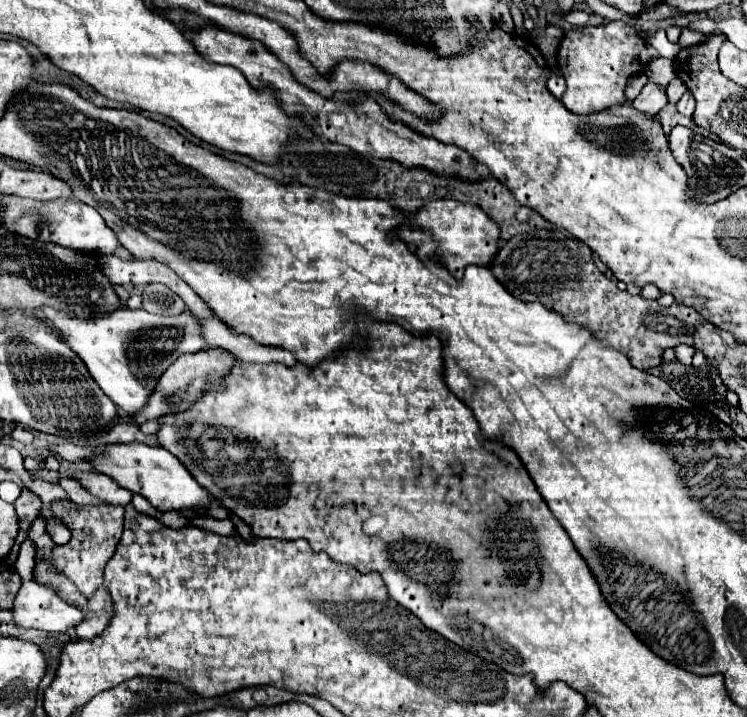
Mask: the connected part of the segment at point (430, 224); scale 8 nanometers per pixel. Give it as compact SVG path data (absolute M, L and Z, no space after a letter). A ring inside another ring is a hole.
M435 199L429 203L429 207L415 213L411 217L411 221L419 229L401 227L397 231L397 237L403 239L417 257L441 259L443 265L447 265L447 269L457 279L463 277L465 267L469 267L469 265L489 267L493 263L493 257L499 251L499 247L497 247L499 227L495 225L495 221L491 217L487 217L473 203L459 203L453 199Z

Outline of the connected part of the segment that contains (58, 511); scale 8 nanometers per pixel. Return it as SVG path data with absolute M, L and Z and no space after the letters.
M65 499L65 501L55 501L53 503L53 511L57 517L61 517L73 531L73 537L67 545L59 547L55 545L47 531L45 531L45 521L43 517L39 517L33 527L29 529L29 539L33 539L33 543L37 545L37 557L35 561L49 561L51 565L55 565L55 569L59 573L65 573L75 585L77 589L91 599L93 593L103 585L103 569L105 563L113 557L115 547L119 545L121 533L123 533L123 507L119 505L101 505L101 507L83 507L81 513L77 513L75 505Z

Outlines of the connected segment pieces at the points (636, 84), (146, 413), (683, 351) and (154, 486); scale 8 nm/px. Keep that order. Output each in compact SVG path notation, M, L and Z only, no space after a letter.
M641 73L639 77L633 77L633 81L629 81L629 85L627 85L627 99L629 101L633 101L639 93L641 93L641 89L643 89L643 85L647 83L647 75L645 73Z
M203 349L203 351L197 351L197 353L185 355L185 357L179 357L161 375L161 381L157 381L157 389L149 395L147 405L137 413L127 415L127 423L141 425L149 419L157 419L157 417L167 415L167 413L177 413L177 411L189 409L191 403L195 403L201 397L201 393L205 393L207 387L215 387L217 383L221 383L223 375L231 369L233 363L235 363L235 357L229 351L223 351L223 349Z
M679 345L679 347L675 347L677 349L677 361L681 361L681 363L685 363L685 365L691 365L693 355L695 355L695 347L691 347L691 345Z
M131 441L131 443L113 443L105 445L103 453L97 453L87 459L93 471L103 473L111 477L119 487L143 495L155 509L159 511L169 511L169 509L183 509L183 507L203 507L205 503L211 501L209 493L193 481L187 469L183 469L181 461L173 457L169 451L163 447L153 447L145 445L141 441Z

